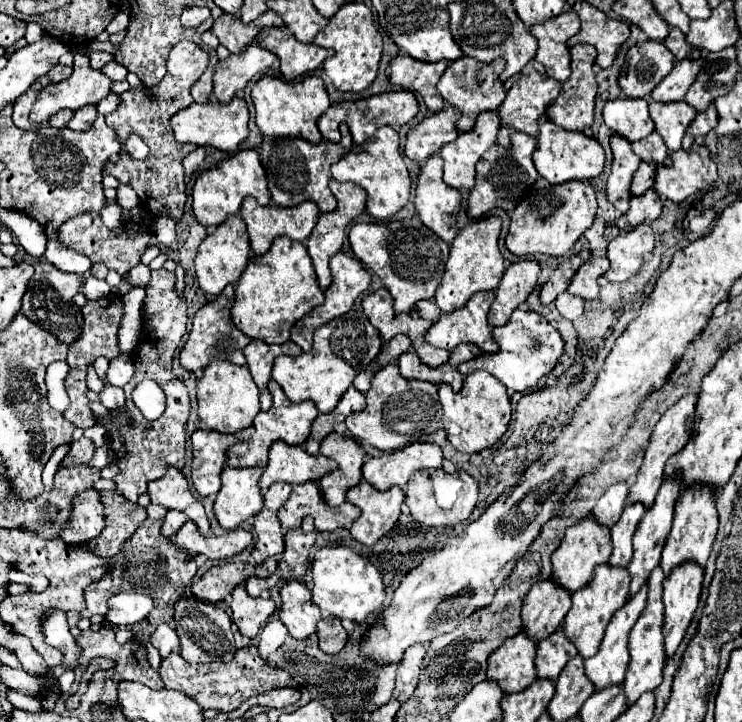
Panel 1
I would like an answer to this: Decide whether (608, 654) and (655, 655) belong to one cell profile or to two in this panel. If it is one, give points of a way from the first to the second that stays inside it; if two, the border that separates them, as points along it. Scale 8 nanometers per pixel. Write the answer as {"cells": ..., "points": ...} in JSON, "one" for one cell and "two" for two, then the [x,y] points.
{"cells":"two","points":[[623,683],[630,661],[629,635],[646,607],[647,584]]}

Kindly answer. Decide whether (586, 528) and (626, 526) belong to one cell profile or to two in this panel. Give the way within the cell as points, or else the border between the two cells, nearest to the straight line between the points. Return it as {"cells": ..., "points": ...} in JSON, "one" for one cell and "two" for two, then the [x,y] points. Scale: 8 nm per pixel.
{"cells":"two","points":[[609,562],[611,551],[613,550],[613,544],[611,541],[611,527]]}

